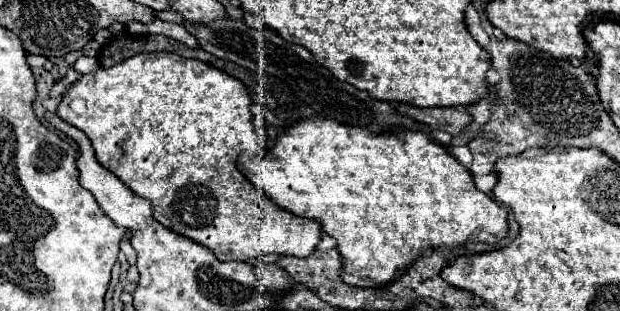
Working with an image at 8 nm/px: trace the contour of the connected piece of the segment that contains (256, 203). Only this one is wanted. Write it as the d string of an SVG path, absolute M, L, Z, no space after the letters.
M141 53L141 55L133 55L109 69L97 69L95 73L87 73L83 75L77 83L71 85L71 89L63 95L59 107L57 107L57 115L75 125L77 129L81 129L93 149L95 149L95 155L97 155L97 161L109 169L113 175L117 175L133 193L137 193L139 197L143 199L149 199L151 201L151 207L153 207L153 217L165 225L167 229L183 235L183 237L189 237L205 247L209 247L219 261L251 261L251 259L259 259L267 253L277 253L277 255L295 255L295 257L309 257L313 251L315 251L315 245L321 241L321 223L317 223L317 219L307 219L307 217L297 217L293 215L291 211L287 209L281 209L277 203L273 203L269 199L269 195L257 187L255 183L251 183L249 179L245 179L245 175L237 169L235 161L237 157L241 155L241 151L251 151L251 153L265 153L265 147L263 147L263 133L253 125L253 113L251 113L251 105L253 105L253 99L249 97L247 93L247 87L227 75L225 71L221 69L215 69L203 61L197 61L197 59L185 59L185 57L179 57L179 55L173 55L173 53Z

